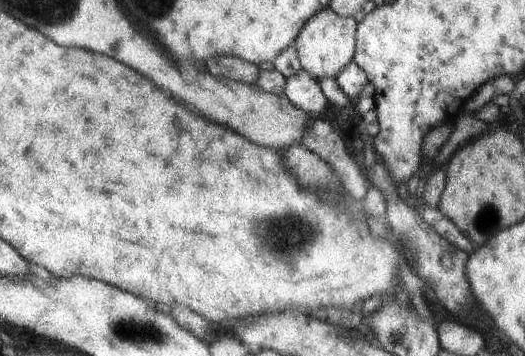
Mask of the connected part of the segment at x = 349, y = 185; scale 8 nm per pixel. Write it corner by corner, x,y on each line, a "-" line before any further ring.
313,117
313,125
301,141
303,147
326,161
339,177
344,193
354,202
362,203
371,185
370,179
352,160
346,143
336,133
329,122

